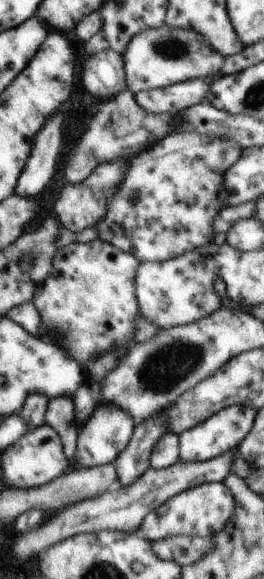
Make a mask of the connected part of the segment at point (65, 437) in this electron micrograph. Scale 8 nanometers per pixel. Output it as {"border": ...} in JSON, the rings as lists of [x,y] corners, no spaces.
{"border":[[[63,396],[46,403],[44,424],[58,433],[60,441],[64,445],[65,457],[69,457],[70,461],[74,457],[76,435],[78,434],[75,421],[71,397]]]}

